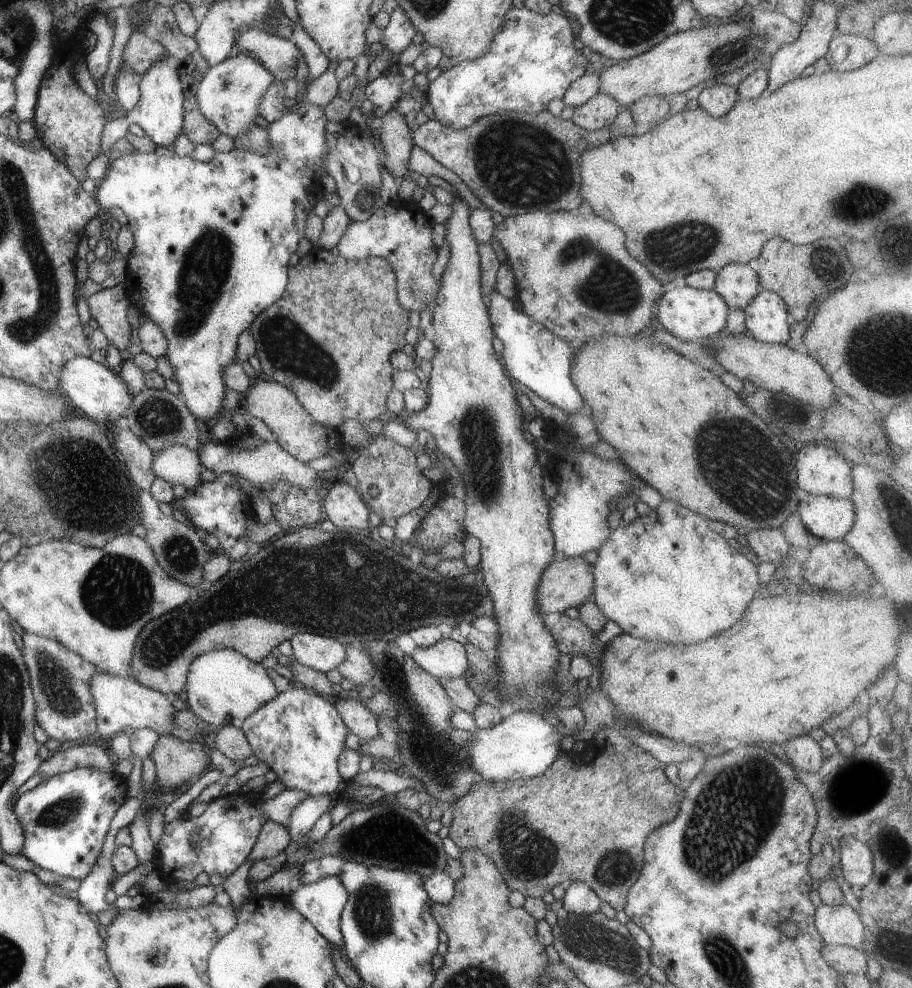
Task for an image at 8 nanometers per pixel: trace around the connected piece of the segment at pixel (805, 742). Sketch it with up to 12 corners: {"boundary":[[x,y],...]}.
{"boundary":[[802,735],[784,744],[786,761],[816,775],[825,760],[819,742]]}

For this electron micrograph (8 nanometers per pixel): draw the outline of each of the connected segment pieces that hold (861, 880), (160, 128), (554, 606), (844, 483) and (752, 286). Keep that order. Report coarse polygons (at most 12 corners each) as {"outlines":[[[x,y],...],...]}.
{"outlines":[[[854,835],[840,840],[844,880],[862,889],[873,876],[872,850]],[[167,58],[147,68],[126,120],[157,146],[182,134],[184,92]],[[583,556],[554,561],[536,586],[540,614],[579,608],[594,593]],[[826,444],[796,454],[797,481],[815,495],[850,498],[852,462]],[[747,264],[726,265],[713,289],[730,309],[744,310],[760,292]]]}

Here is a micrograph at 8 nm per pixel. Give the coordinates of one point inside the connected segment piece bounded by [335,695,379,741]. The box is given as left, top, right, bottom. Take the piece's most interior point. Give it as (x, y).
(359, 720)

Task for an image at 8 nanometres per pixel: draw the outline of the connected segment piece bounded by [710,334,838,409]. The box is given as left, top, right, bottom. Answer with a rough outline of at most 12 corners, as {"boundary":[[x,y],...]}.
{"boundary":[[715,334],[713,356],[756,388],[819,409],[838,402],[817,360],[787,345]]}

